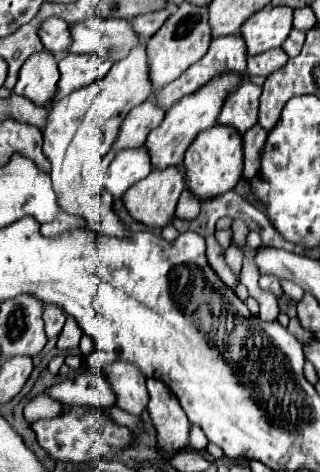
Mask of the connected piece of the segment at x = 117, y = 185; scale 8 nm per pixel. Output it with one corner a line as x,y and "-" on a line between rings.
145,145
141,149
123,149
111,161
103,187
115,199
119,199
131,185
145,179
149,173
151,173
151,165
149,165
149,155

